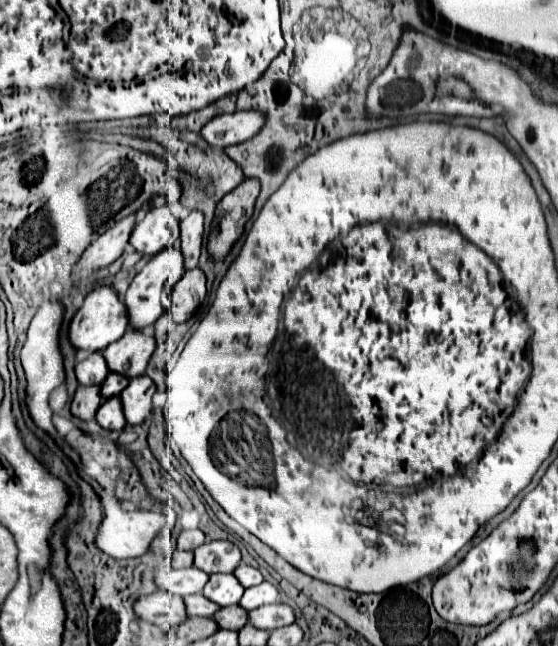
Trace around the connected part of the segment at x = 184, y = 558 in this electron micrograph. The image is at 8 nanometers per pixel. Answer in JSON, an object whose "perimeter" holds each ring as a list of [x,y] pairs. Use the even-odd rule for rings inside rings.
{"perimeter":[[[175,552],[173,554],[173,568],[187,568],[193,564],[193,554],[191,552]]]}

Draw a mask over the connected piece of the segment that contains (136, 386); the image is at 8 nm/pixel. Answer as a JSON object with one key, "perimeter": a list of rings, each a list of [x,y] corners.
{"perimeter":[[[149,376],[129,380],[129,386],[119,394],[123,404],[123,414],[129,426],[139,426],[147,420],[147,416],[153,412],[153,402],[151,402],[153,394],[155,394],[155,384]]]}

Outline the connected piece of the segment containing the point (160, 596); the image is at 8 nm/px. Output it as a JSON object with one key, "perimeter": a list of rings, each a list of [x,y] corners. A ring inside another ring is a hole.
{"perimeter":[[[153,592],[149,596],[139,598],[133,604],[133,612],[159,626],[159,628],[175,628],[183,618],[185,618],[185,608],[183,608],[183,598],[169,594],[169,592]]]}

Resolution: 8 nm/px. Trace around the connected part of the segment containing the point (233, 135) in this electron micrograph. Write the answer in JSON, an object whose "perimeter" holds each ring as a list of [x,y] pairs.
{"perimeter":[[[253,110],[219,114],[201,128],[201,136],[211,148],[223,150],[227,146],[249,140],[253,134],[257,134],[263,122],[263,114],[257,114]]]}

